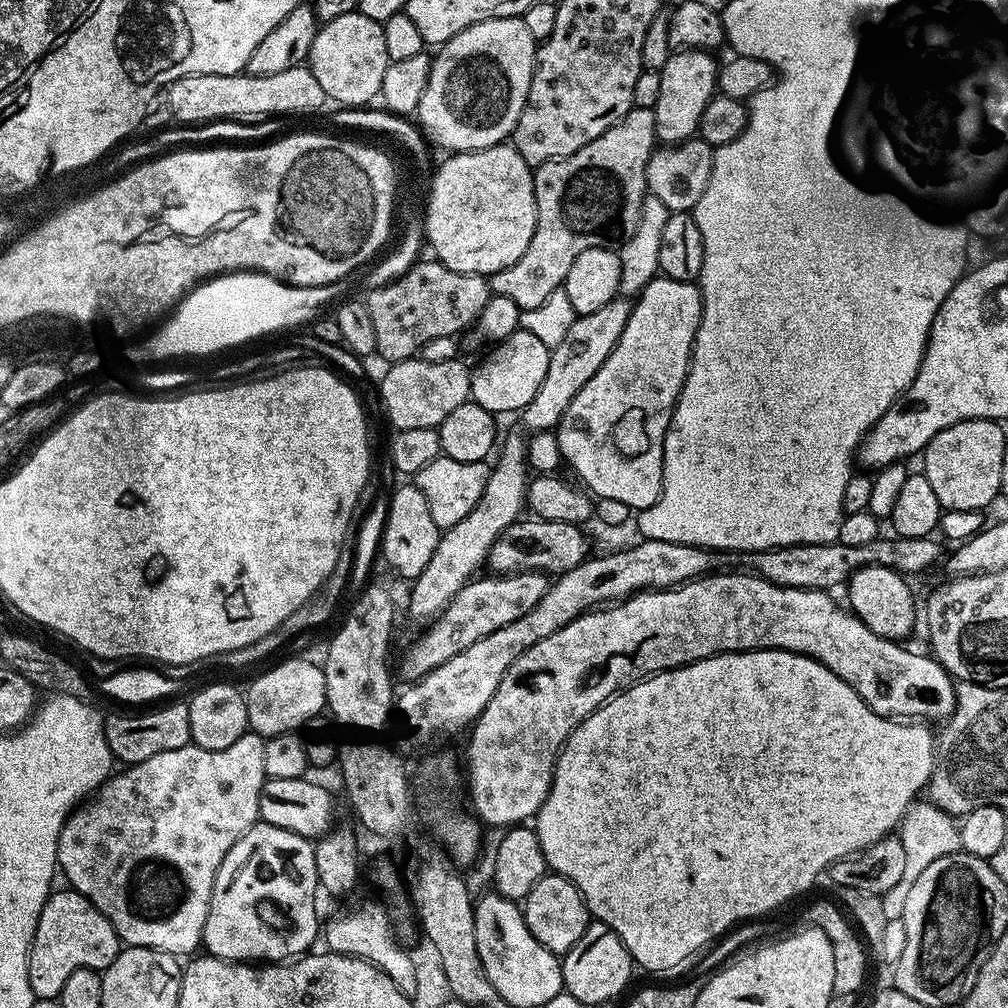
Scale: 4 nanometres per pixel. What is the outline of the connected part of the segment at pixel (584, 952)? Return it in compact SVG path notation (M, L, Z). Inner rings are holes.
M592 922L582 934L582 938L578 938L578 942L574 942L574 946L570 946L570 950L563 953L562 967L564 991L578 998L578 1002L585 1006L592 1006L614 999L631 982L634 961L622 938L618 938L618 934L614 934L610 926Z

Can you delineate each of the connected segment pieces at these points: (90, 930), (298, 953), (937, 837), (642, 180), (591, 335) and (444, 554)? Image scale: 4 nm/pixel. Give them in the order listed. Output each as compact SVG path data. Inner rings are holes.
M75 890L67 891L53 891L42 906L32 949L28 951L30 990L35 999L45 1002L59 998L66 978L70 978L74 970L106 969L122 950L122 941L111 922L83 894Z
M256 823L230 846L230 854L226 854L222 866L218 866L210 910L206 914L203 951L209 956L237 962L288 962L305 955L316 938L318 940L316 892L318 874L314 866L313 841L307 836L282 830L282 826Z
M917 798L908 807L908 812L900 821L898 835L903 848L906 849L906 870L902 874L902 882L898 882L898 886L894 886L893 889L886 890L882 898L882 907L888 920L903 917L906 894L910 894L910 886L914 886L919 875L931 863L945 857L946 854L961 851L960 829L955 817L922 798Z
M634 106L621 120L614 122L614 126L610 126L610 130L606 130L606 134L598 134L598 138L594 138L594 142L586 142L586 146L582 146L582 150L578 150L561 160L551 160L539 165L535 169L532 178L534 182L534 198L536 199L534 238L530 238L530 246L526 246L526 254L522 254L522 258L518 258L518 262L514 262L514 266L506 266L490 277L491 295L510 298L510 302L514 302L514 306L518 306L521 312L534 310L534 306L542 306L542 302L546 302L546 298L550 298L550 294L554 294L554 290L562 287L566 274L570 274L570 266L574 263L574 258L578 258L578 254L582 254L582 250L586 250L587 248L619 249L621 244L625 244L633 236L635 227L638 226L638 218L642 212L642 202L644 201L644 197L649 195L645 172L648 160L652 157L657 144L655 111L651 108L638 108Z
M617 298L606 302L602 310L594 314L577 316L570 330L566 330L566 338L558 342L558 346L551 349L552 357L550 366L546 370L546 378L542 378L542 386L538 386L538 394L523 409L524 424L529 428L529 433L544 434L555 429L559 424L562 414L566 414L566 406L574 402L574 394L598 374L598 366L606 362L606 358L614 350L622 330L626 330L626 322L632 313L633 301L628 298Z
M516 436L510 437L503 444L504 441L499 445L498 455L495 457L496 465L491 465L486 490L482 490L478 506L474 506L474 510L470 510L470 514L466 514L466 518L462 518L458 526L443 529L438 546L430 557L430 566L426 566L426 570L422 570L422 574L418 574L411 581L412 593L408 596L410 619L431 622L444 612L454 594L458 594L458 590L462 590L462 586L466 586L479 573L476 571L480 567L485 567L490 550L502 530L509 528L515 520L521 519L526 508L530 479L526 444Z

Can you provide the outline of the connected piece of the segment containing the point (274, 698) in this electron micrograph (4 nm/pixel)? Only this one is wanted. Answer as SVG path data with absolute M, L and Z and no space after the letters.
M284 660L281 664L266 669L246 688L246 699L248 726L251 731L265 738L283 732L296 732L325 711L326 678L323 667L312 660Z

